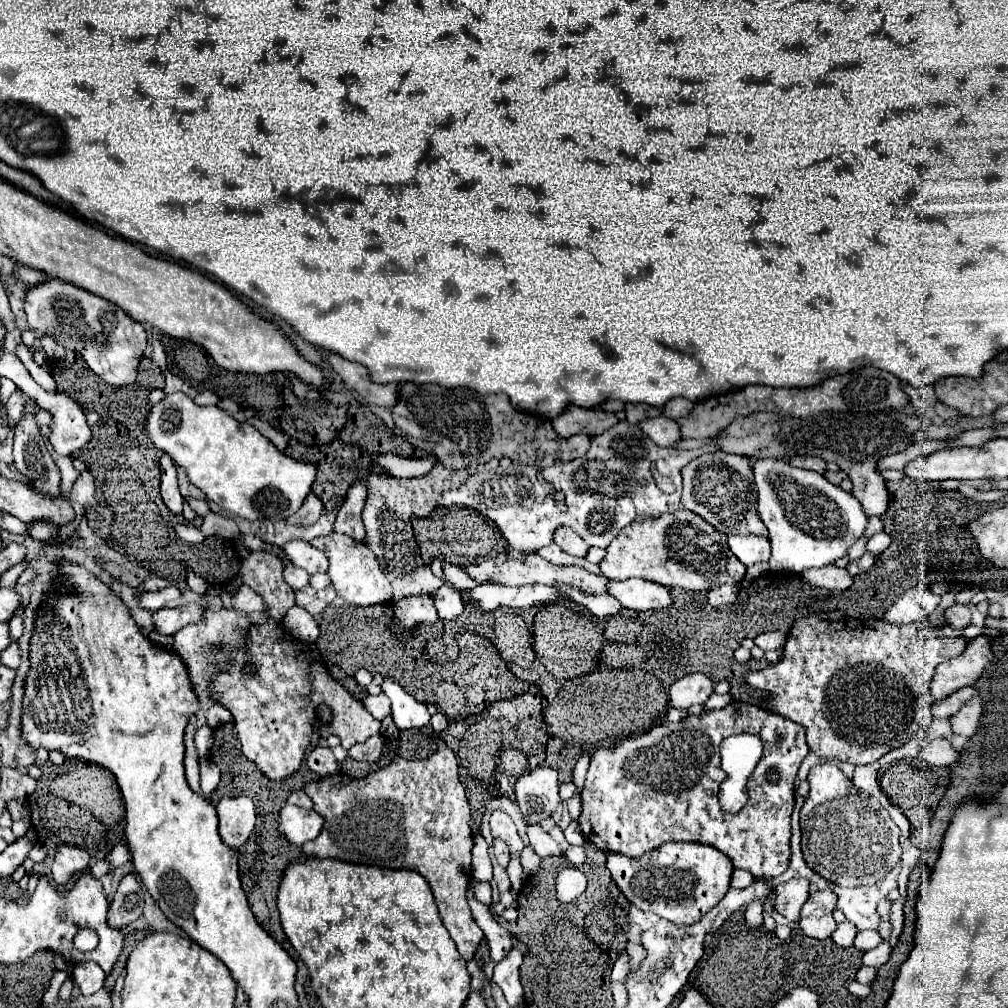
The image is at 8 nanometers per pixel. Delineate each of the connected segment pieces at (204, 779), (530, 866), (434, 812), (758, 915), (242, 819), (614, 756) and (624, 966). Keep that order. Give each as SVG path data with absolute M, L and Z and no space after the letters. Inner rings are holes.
M212 759L200 761L200 787L206 795L210 795L220 783L220 769Z
M528 845L524 851L522 851L522 867L524 867L524 875L528 877L528 875L534 875L536 871L538 871L538 867L540 867L540 861L542 861L542 857Z
M438 739L434 753L426 759L396 759L364 779L336 773L304 785L304 793L314 801L314 811L326 817L326 823L318 839L302 845L302 851L306 855L420 873L434 891L440 917L462 959L472 961L484 933L472 919L466 897L472 879L472 817L452 749Z
M752 903L746 911L746 925L748 927L758 927L762 925L762 905L760 903Z
M224 797L216 809L220 817L222 841L232 849L242 847L256 823L254 803L248 797Z
M730 703L728 707L724 709L712 709L712 711L702 711L698 717L692 717L688 715L686 719L682 719L680 723L662 723L658 727L652 727L648 733L644 735L636 735L636 737L626 737L624 741L608 747L608 749L598 749L594 755L592 755L592 761L590 761L590 769L588 769L588 775L586 775L586 783L584 783L584 789L582 789L582 815L580 815L580 829L584 833L584 839L592 841L598 849L602 851L608 851L608 853L620 853L620 855L626 855L626 857L642 857L644 853L668 843L668 841L700 841L700 843L708 843L716 849L720 849L722 853L726 853L734 867L740 867L740 869L746 869L750 871L754 877L778 877L786 871L788 867L788 861L790 861L790 815L792 815L792 807L794 807L794 779L796 779L796 773L798 773L798 767L802 763L802 759L808 755L808 745L806 745L806 739L804 739L804 729L802 725L798 725L798 739L776 739L778 735L784 735L788 733L792 727L792 721L782 717L782 715L776 715L772 711L766 711L766 709L760 709L756 705L748 705L748 703ZM742 731L754 731L754 735L762 735L762 743L766 743L766 751L756 767L756 771L750 775L748 779L748 803L738 811L738 813L724 813L720 803L718 803L718 787L720 783L724 781L724 775L722 775L722 769L720 769L720 743L730 737L730 735L740 735ZM770 767L776 767L778 775L780 775L780 781L778 783L770 783L766 779L766 771Z
M622 953L622 955L616 959L616 963L614 963L610 981L614 983L614 981L622 981L622 979L626 979L626 975L628 975L626 971L628 971L628 957L626 957L626 953Z

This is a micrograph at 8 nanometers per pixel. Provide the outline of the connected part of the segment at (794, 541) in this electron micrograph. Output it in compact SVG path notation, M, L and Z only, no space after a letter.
M756 459L754 481L758 491L758 513L772 543L770 569L774 573L802 573L810 567L824 567L844 557L848 547L866 529L868 517L858 499L822 475L792 467L782 459Z

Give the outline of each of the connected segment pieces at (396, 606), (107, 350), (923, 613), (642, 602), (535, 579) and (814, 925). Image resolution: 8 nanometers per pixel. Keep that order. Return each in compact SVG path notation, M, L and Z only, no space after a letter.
M434 593L424 595L406 595L392 601L392 621L390 629L394 639L408 641L412 637L412 627L420 623L435 623L439 616L434 606Z
M46 279L28 289L24 311L32 331L52 335L60 345L82 353L90 369L106 383L118 387L134 383L138 363L146 349L146 331L140 323L134 323L118 305L66 281Z
M908 589L902 593L892 607L886 611L884 619L888 623L918 623L924 621L940 603L940 597L934 595L930 589Z
M628 579L620 583L610 581L608 593L616 597L624 607L634 609L634 611L664 609L674 603L668 587L662 587L652 581L642 581L642 579Z
M500 553L496 559L486 559L480 565L468 565L466 571L476 577L478 581L490 579L496 585L508 585L508 587L520 587L520 585L570 585L584 595L604 595L606 593L606 577L604 575L594 575L582 567L576 565L554 565L542 559L540 555L528 555L524 561L510 559L506 553Z
M816 891L804 903L800 913L800 929L814 939L826 939L836 929L832 911L836 907L834 891Z

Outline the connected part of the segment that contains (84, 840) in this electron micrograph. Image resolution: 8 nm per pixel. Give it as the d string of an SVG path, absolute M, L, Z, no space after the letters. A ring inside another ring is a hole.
M66 759L62 765L46 761L40 763L40 769L42 777L38 779L34 795L28 797L28 807L38 839L46 847L46 859L42 863L50 865L56 845L62 843L84 847L92 855L92 861L102 861L116 843L124 841L124 801L114 775L104 767L82 759ZM66 803L80 807L80 813L88 815L86 821L82 819L82 829L70 829L70 811L66 813Z

